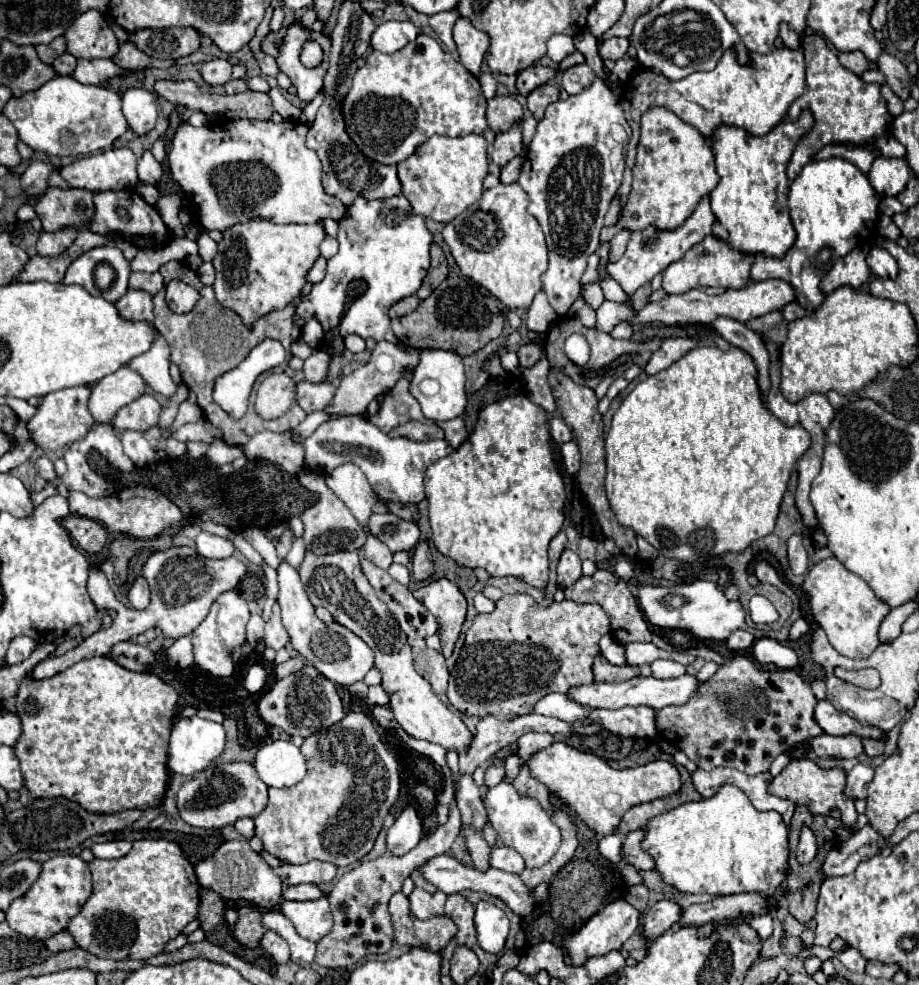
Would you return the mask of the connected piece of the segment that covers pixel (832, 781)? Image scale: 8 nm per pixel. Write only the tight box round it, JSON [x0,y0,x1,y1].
[767,760,857,830]

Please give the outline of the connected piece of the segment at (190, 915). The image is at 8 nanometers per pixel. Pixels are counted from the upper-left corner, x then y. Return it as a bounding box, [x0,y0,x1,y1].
[67,840,199,960]

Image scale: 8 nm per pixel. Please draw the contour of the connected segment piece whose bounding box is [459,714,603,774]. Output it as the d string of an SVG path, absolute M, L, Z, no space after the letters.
M525 714L525 716L517 716L513 720L497 720L493 716L485 716L479 720L477 724L477 732L473 736L473 744L469 746L469 752L465 756L459 756L459 774L473 774L477 766L489 762L497 750L515 744L523 734L527 732L549 732L549 734L563 734L563 736L593 736L603 732L603 726L599 722L589 722L587 716L575 722L563 722L559 718L547 718L547 716L539 716L539 714Z

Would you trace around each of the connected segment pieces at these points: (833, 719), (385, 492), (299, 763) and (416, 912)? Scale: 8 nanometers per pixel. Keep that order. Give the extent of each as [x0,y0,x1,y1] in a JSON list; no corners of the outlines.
[[815,700,885,740],[305,416,453,504],[253,740,305,788],[409,888,447,920]]

